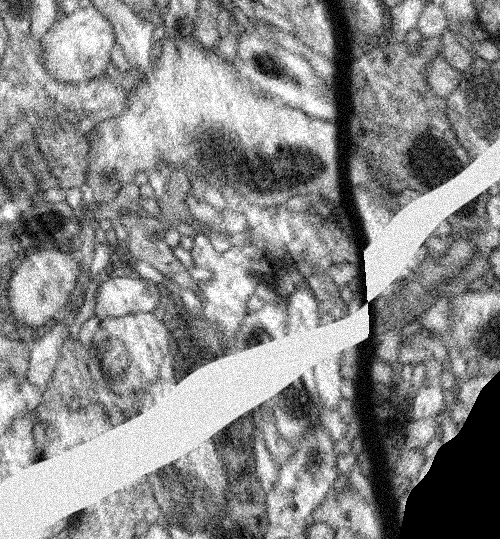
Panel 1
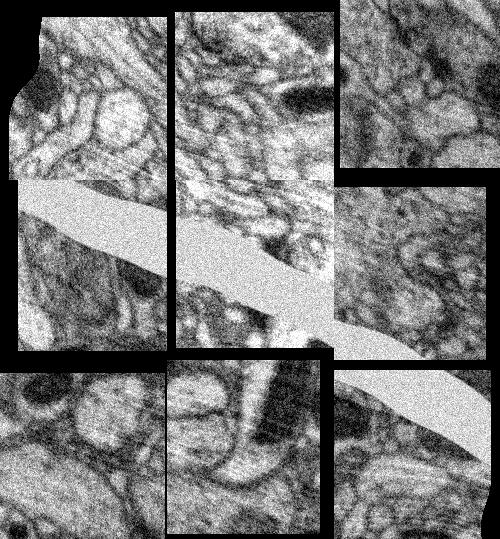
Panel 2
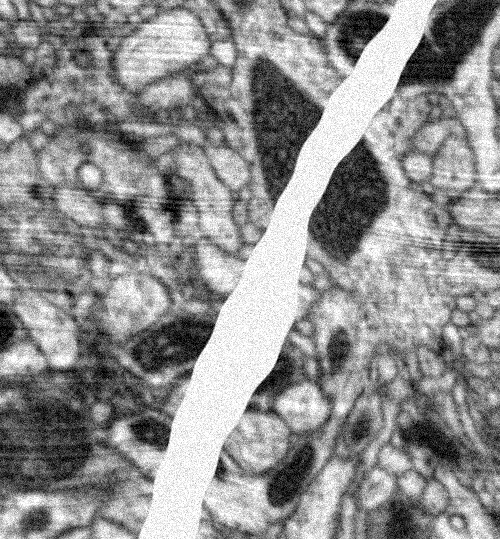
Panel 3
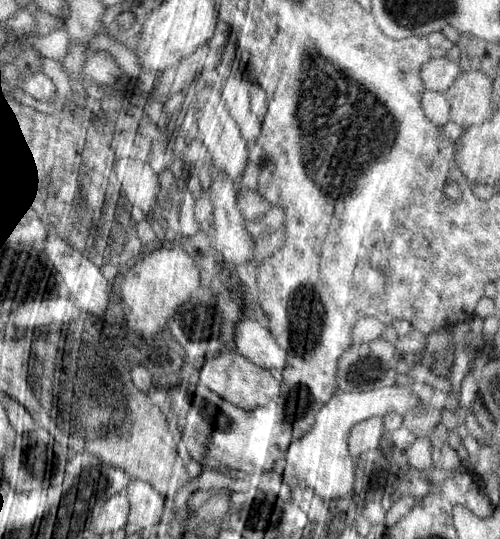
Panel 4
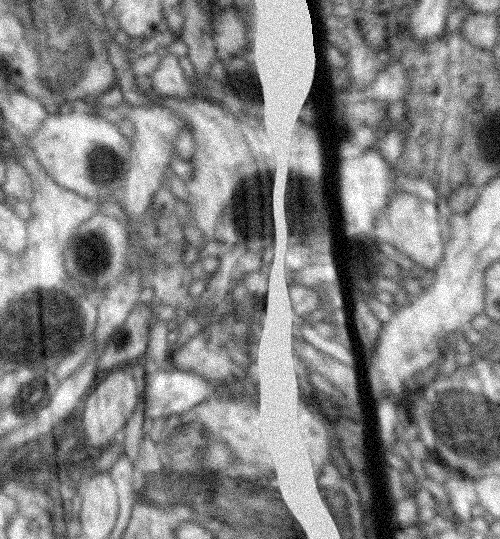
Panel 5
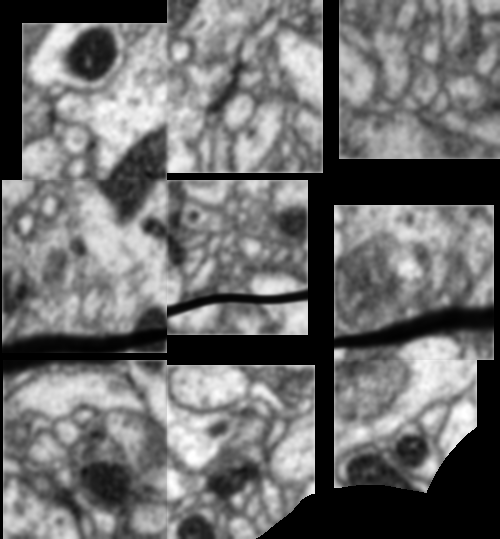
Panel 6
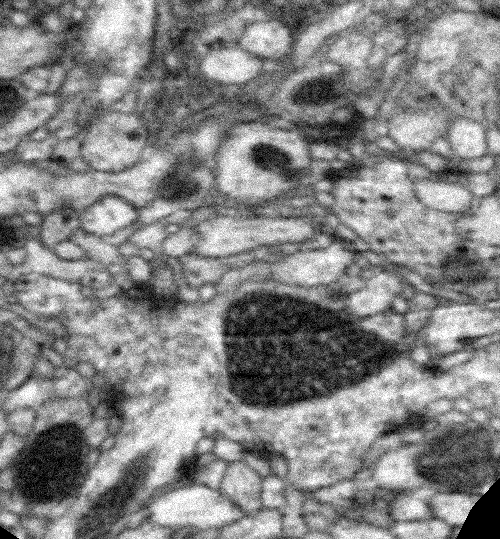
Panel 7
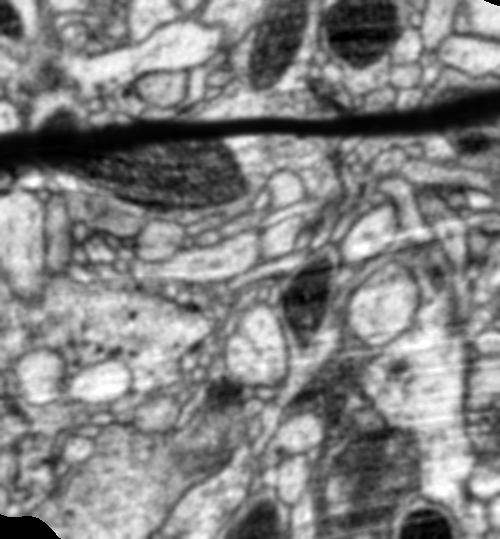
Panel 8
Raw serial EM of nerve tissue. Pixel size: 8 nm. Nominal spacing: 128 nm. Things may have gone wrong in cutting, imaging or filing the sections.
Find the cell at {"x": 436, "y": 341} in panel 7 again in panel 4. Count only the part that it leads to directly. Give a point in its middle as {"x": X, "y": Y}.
{"x": 188, "y": 19}

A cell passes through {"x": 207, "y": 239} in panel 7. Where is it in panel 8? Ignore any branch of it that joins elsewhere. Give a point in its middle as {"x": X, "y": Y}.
{"x": 234, "y": 257}

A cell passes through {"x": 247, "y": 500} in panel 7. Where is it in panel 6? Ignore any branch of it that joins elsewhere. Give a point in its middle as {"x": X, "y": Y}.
{"x": 43, "y": 160}

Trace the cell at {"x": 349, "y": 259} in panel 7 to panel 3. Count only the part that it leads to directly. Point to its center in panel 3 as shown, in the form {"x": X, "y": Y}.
{"x": 230, "y": 168}

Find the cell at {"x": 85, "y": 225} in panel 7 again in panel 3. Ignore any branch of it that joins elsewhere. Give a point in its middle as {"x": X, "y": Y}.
{"x": 302, "y": 405}

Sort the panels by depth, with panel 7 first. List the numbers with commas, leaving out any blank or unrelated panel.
7, 8, 3, 4, 6, 2, 1, 5

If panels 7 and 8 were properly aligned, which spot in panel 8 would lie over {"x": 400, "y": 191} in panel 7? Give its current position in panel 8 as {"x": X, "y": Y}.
{"x": 134, "y": 364}

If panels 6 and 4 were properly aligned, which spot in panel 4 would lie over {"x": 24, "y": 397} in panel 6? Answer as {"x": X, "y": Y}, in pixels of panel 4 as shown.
{"x": 447, "y": 414}

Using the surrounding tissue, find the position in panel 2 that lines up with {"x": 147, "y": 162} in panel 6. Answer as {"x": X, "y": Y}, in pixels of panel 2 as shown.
{"x": 359, "y": 120}

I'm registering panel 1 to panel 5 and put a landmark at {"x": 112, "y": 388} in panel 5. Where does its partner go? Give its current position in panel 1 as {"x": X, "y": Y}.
{"x": 44, "y": 272}

